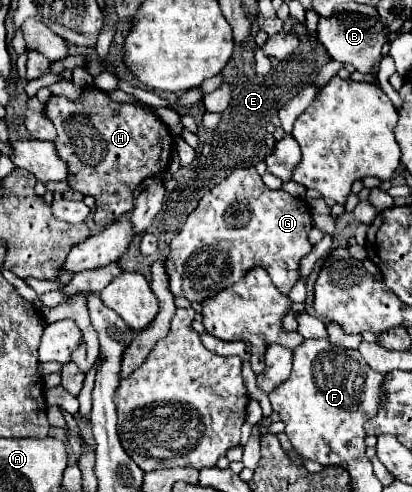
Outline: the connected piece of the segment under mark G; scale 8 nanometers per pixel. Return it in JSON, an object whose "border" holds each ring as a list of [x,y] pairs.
{"border":[[[254,167],[236,169],[224,181],[212,185],[206,195],[200,199],[198,207],[188,215],[186,225],[170,243],[170,255],[166,259],[168,287],[174,297],[186,297],[190,303],[202,303],[204,299],[216,295],[220,289],[226,289],[238,283],[244,273],[256,265],[264,267],[272,283],[288,295],[292,285],[298,281],[298,263],[304,255],[310,253],[312,245],[308,243],[308,231],[312,229],[310,207],[286,191],[272,191],[264,185]]]}

